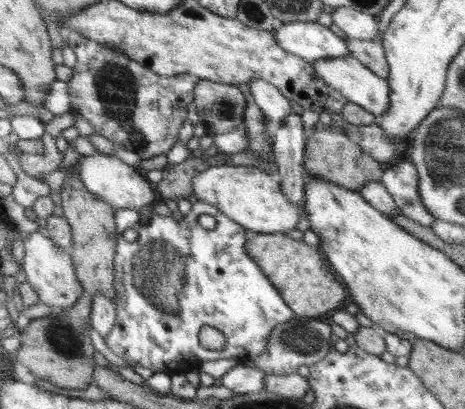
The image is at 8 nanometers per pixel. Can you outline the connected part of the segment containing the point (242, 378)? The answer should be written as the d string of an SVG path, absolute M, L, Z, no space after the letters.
M247 362L236 365L220 377L222 386L230 388L234 393L254 393L264 391L264 380L268 374L263 370L251 366Z

